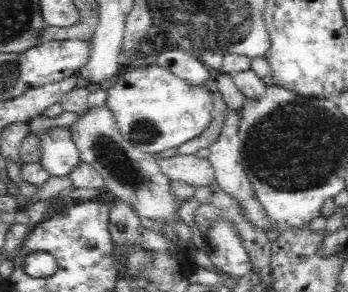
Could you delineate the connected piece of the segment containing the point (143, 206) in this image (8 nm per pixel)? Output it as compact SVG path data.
M106 103L85 111L69 130L81 160L100 173L105 184L104 189L110 190L115 198L134 208L137 214L171 225L178 206L175 196L169 193L170 179L162 172L153 154L134 148L122 136L118 123L114 121L114 113L108 109Z

